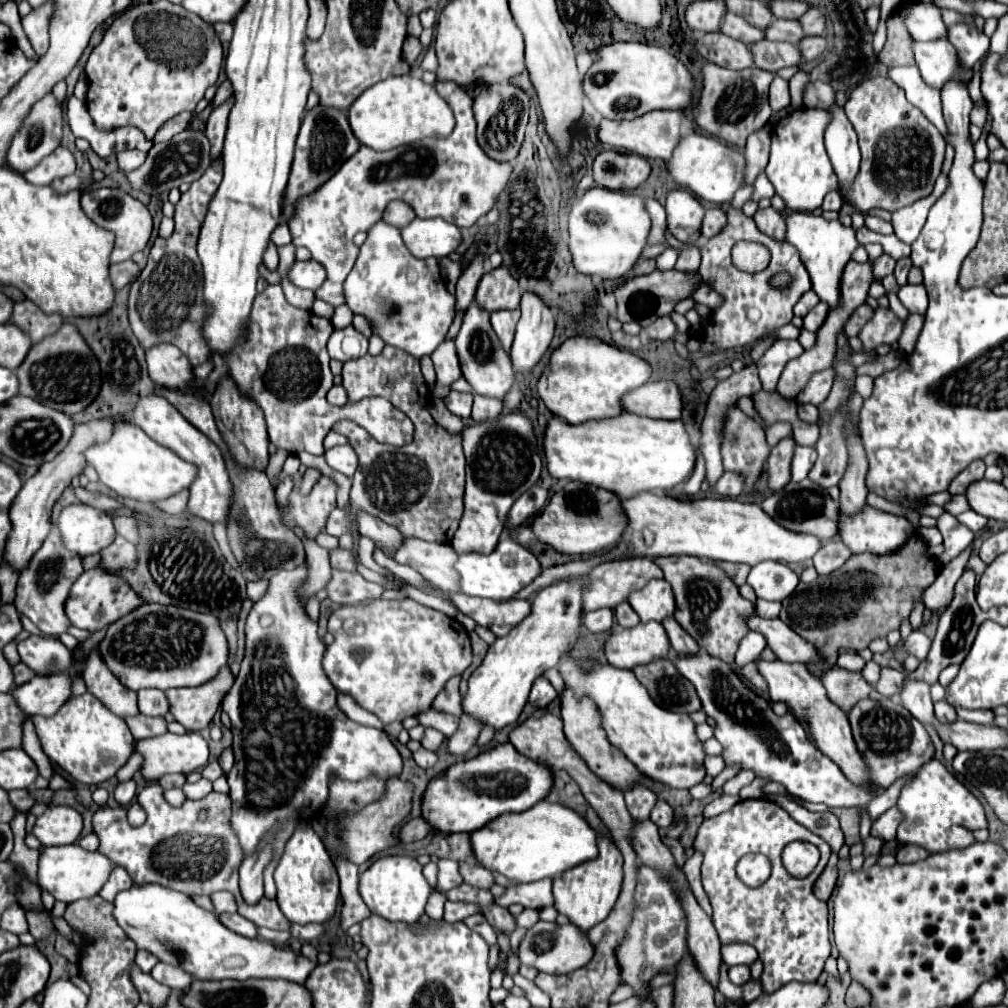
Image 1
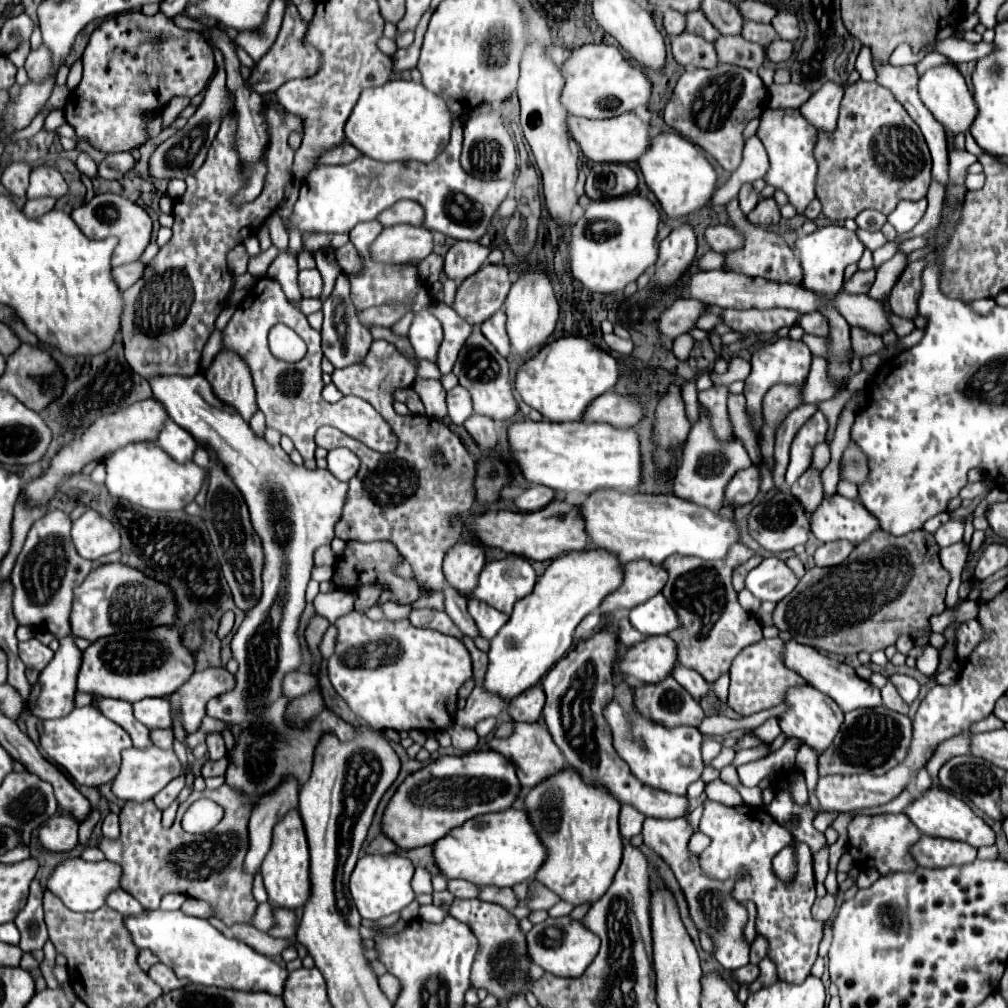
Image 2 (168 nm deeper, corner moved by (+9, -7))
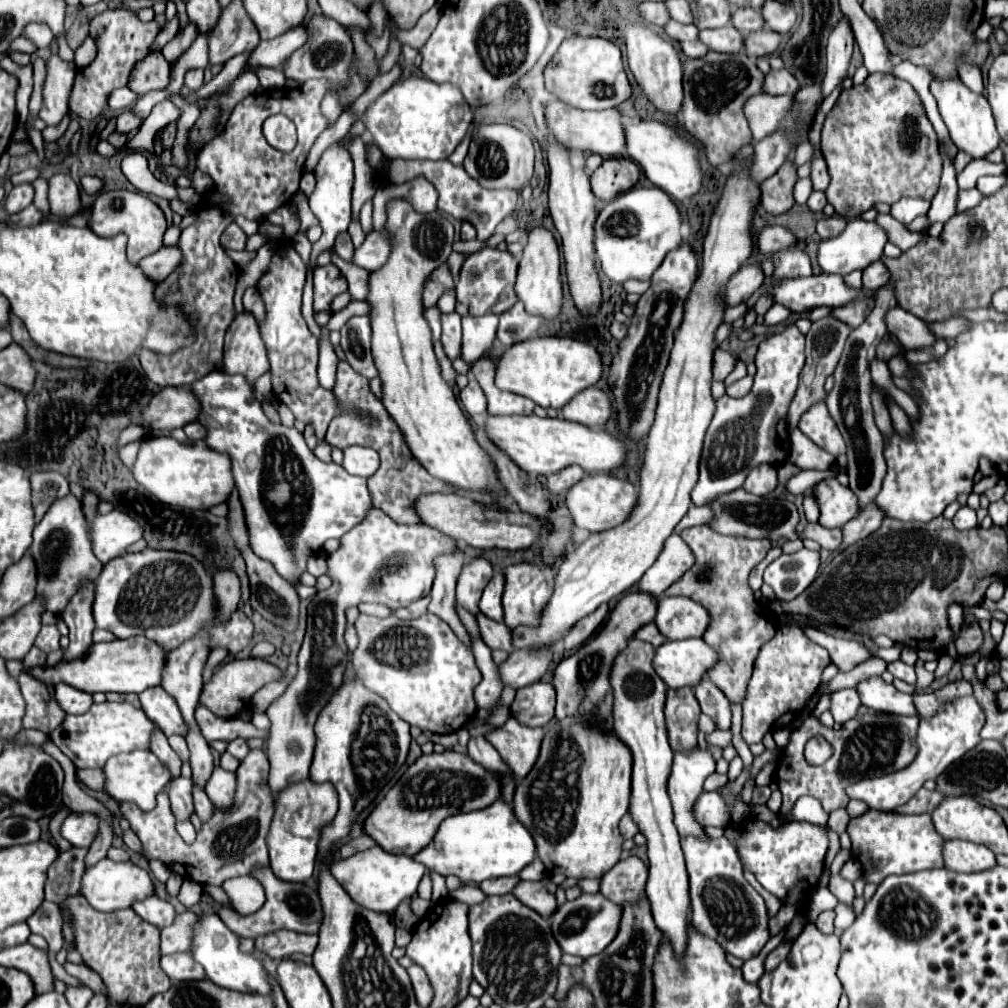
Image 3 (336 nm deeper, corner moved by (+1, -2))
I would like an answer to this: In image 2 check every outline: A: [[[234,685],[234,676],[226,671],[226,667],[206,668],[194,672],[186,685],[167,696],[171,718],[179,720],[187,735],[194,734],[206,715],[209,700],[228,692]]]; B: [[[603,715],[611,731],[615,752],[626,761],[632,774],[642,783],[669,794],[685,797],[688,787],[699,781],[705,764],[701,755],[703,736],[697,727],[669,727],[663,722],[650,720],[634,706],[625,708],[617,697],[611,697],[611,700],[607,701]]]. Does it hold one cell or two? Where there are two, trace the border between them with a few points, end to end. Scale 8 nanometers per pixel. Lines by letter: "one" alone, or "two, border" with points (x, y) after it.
A: one
B: one

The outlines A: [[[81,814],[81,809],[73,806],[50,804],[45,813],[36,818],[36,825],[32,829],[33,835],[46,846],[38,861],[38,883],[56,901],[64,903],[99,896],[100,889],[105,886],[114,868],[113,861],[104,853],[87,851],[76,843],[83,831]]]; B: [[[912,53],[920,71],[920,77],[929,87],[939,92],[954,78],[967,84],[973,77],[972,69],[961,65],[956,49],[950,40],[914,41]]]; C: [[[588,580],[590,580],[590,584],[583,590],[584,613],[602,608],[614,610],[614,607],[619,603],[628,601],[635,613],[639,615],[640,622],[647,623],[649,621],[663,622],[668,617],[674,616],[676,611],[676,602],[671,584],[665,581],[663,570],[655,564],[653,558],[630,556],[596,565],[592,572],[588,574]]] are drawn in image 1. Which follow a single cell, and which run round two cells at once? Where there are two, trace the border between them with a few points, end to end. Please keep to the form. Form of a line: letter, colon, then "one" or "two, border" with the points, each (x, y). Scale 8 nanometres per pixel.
A: two, border (75, 843), (70, 842), (68, 844), (46, 846)
B: one
C: two, border (663, 578), (653, 578), (640, 589), (635, 589), (627, 597), (628, 600)

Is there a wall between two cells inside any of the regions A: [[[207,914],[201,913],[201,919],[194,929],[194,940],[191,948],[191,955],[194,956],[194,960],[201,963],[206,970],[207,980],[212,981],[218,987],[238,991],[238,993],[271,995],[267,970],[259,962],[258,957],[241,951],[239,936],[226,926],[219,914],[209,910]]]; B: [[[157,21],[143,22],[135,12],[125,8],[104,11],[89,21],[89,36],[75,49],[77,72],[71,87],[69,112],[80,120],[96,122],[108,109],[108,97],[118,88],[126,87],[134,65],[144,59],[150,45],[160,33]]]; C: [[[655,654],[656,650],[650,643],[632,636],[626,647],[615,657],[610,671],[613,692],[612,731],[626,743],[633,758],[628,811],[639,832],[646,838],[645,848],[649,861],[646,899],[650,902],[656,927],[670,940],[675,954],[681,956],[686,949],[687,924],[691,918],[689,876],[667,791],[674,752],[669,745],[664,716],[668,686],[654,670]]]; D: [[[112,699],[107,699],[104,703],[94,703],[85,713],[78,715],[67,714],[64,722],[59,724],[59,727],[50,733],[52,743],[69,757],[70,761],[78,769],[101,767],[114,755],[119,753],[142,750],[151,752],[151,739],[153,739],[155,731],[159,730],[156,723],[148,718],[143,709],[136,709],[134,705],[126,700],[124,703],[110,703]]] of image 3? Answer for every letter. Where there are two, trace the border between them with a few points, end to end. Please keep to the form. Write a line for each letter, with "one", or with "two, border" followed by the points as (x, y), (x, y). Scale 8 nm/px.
A: one
B: two, border (89, 35), (96, 46), (95, 56), (86, 66), (77, 68)
C: one
D: one

